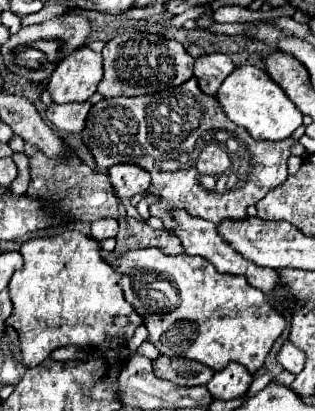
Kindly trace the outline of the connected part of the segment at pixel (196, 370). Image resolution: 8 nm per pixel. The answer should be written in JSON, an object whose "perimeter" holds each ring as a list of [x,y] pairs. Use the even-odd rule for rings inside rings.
{"perimeter":[[[158,356],[152,360],[154,374],[162,380],[170,380],[176,386],[200,386],[208,384],[208,380],[214,376],[214,370],[208,366],[186,360],[186,358],[170,358],[170,356]]]}

